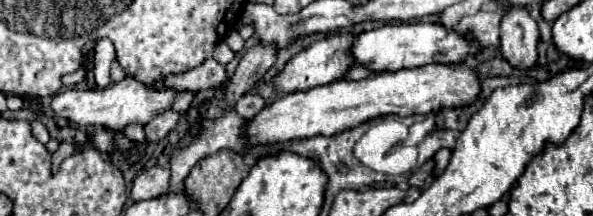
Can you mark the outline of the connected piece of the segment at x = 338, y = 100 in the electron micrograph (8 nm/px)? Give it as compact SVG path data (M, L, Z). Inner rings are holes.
M424 65L418 69L384 71L362 81L340 79L310 91L282 95L272 105L264 107L246 127L248 145L278 143L288 139L306 139L314 135L336 135L358 127L382 115L416 115L430 113L442 107L460 107L474 103L480 91L480 79L468 65Z

